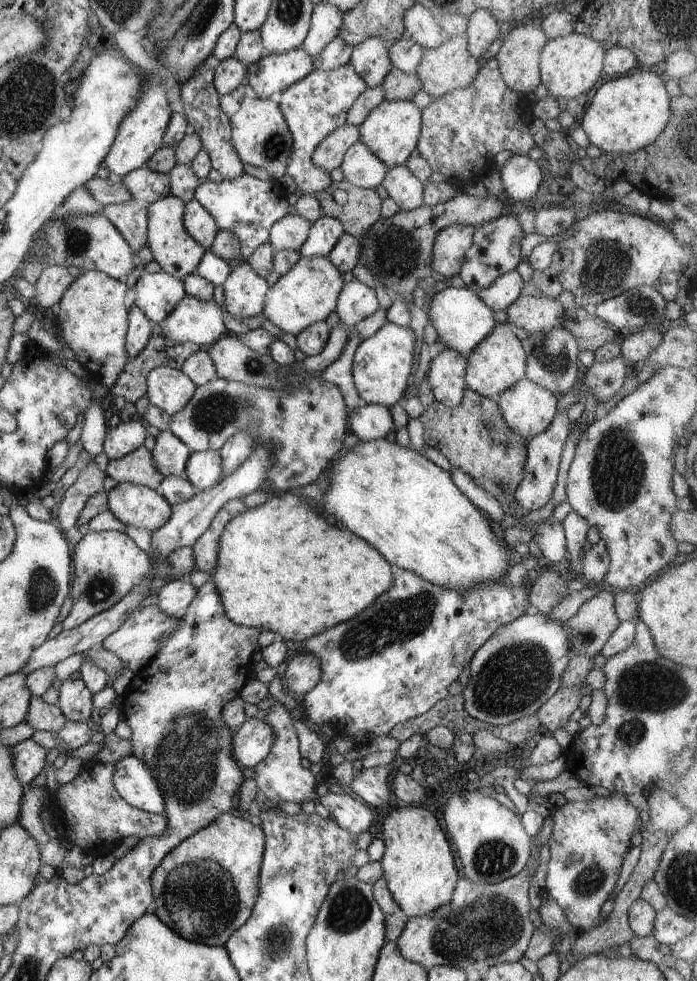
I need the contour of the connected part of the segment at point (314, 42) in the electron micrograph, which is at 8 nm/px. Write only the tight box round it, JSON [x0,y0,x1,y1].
[301,1,343,58]

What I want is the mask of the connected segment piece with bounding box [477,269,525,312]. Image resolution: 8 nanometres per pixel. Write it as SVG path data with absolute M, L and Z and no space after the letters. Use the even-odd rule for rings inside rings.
M515 269L502 274L496 278L494 284L491 284L489 288L480 290L477 294L482 298L482 302L488 304L492 310L496 312L506 311L512 302L516 302L522 296L524 285L522 276Z

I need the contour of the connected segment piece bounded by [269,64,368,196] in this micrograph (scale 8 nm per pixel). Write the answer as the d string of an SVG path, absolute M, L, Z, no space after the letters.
M346 64L330 72L315 68L308 76L304 76L286 90L275 93L269 99L280 108L292 134L293 148L286 175L294 178L294 182L298 185L298 193L315 196L332 183L329 173L316 166L313 154L326 136L347 125L348 110L366 88L368 86L360 78L360 74L350 64Z

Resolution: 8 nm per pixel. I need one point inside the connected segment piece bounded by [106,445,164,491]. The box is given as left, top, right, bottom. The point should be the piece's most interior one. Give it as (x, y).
(137, 468)

